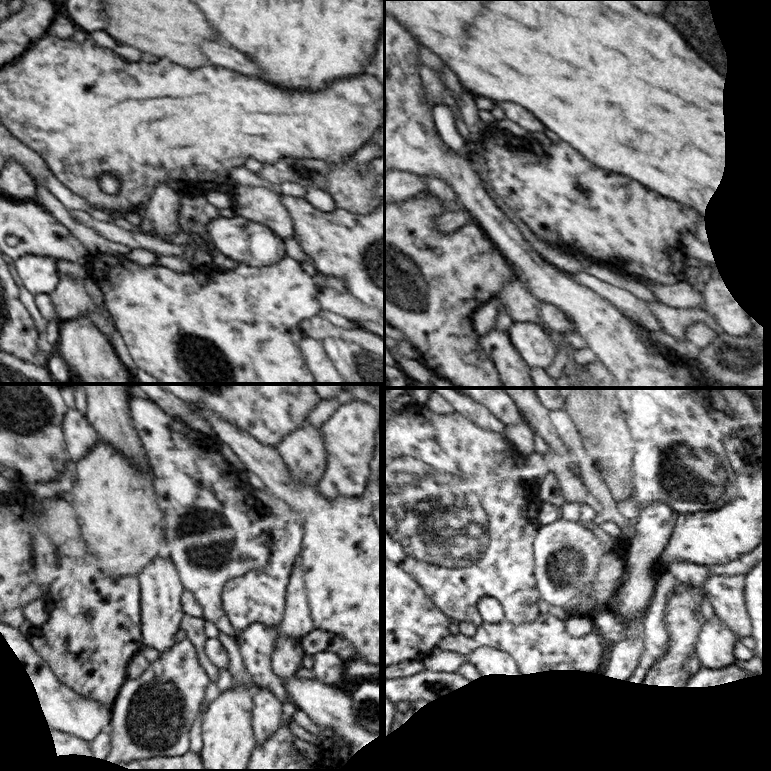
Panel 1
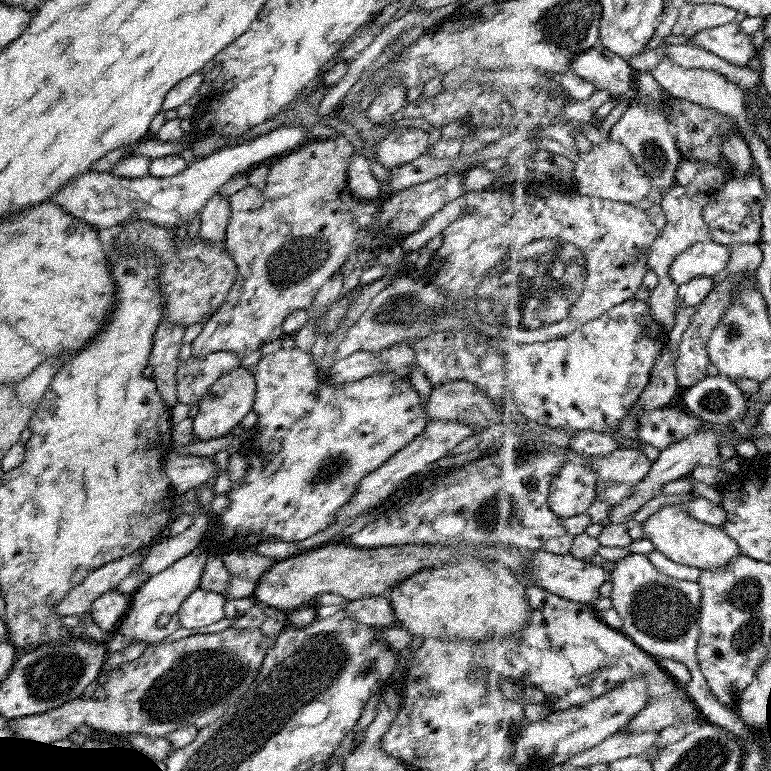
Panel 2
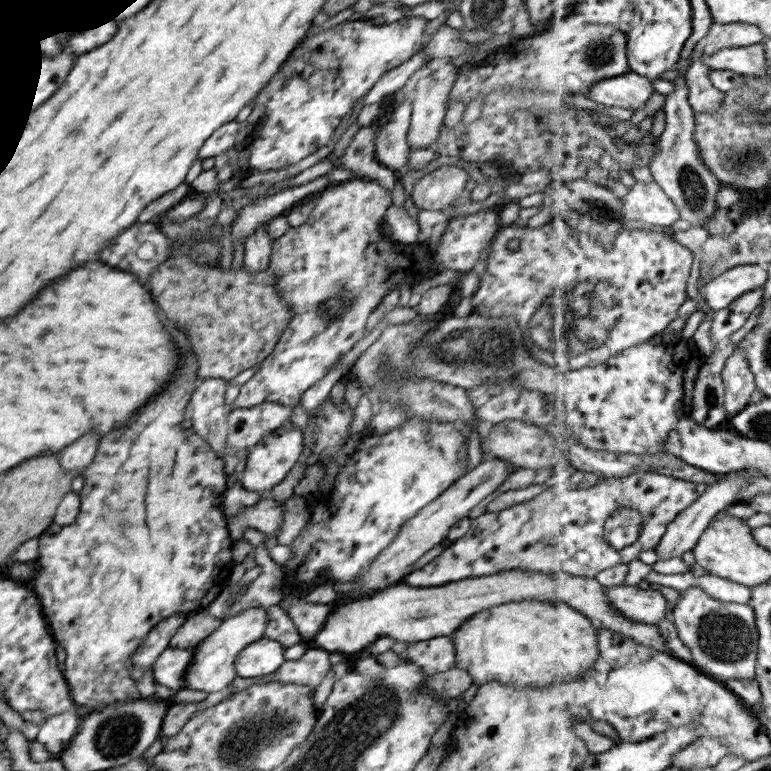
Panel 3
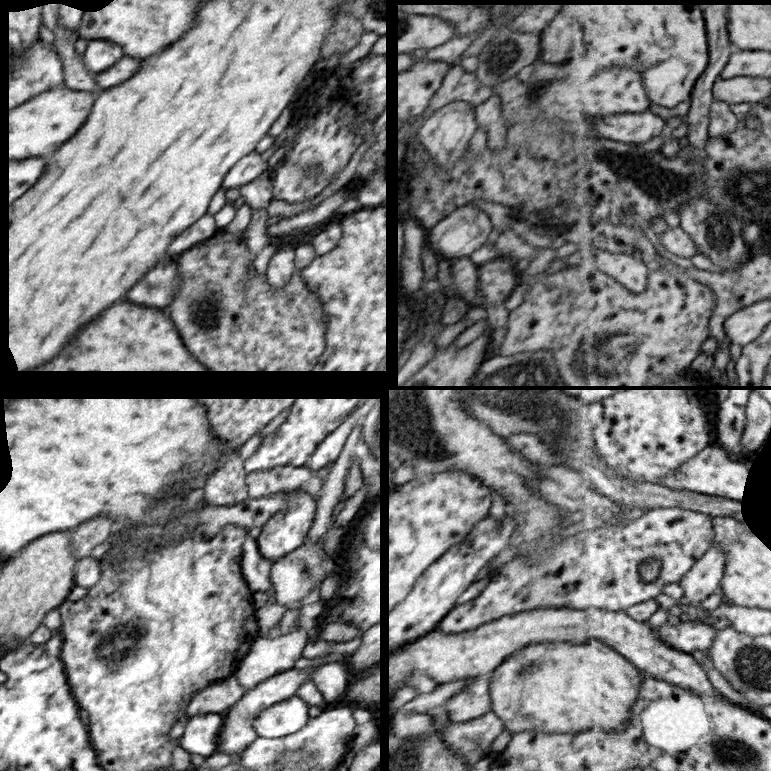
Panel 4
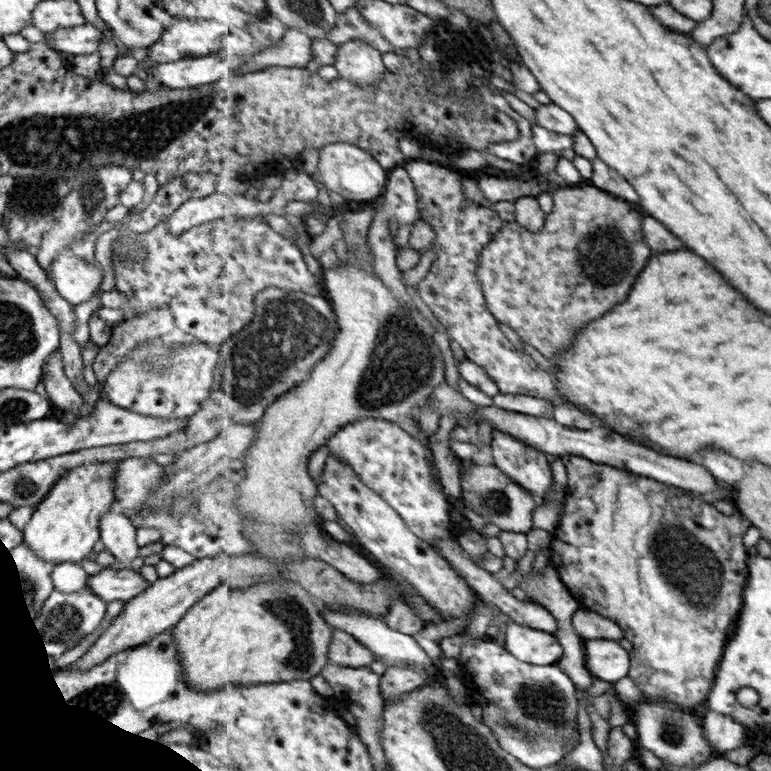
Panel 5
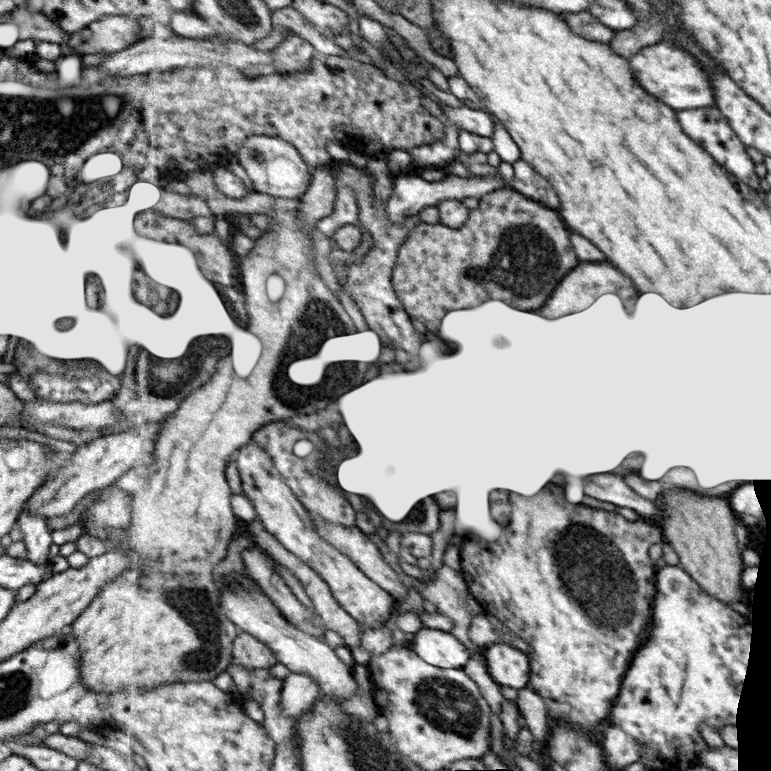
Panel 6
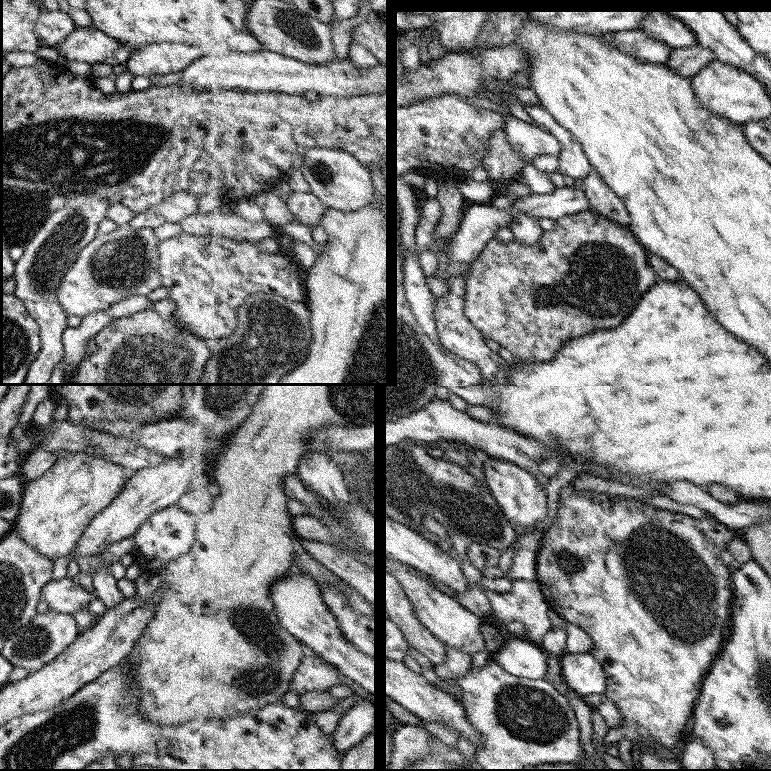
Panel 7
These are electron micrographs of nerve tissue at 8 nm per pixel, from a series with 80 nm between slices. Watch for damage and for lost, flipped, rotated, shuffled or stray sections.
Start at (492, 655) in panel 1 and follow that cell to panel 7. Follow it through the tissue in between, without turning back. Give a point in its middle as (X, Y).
(123, 264)

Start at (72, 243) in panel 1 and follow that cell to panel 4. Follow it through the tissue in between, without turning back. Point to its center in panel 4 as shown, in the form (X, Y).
(236, 733)

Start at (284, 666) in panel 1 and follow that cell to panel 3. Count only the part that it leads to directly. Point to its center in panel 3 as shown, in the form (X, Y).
(562, 531)

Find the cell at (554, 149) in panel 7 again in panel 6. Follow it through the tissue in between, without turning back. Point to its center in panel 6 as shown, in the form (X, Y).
(478, 121)

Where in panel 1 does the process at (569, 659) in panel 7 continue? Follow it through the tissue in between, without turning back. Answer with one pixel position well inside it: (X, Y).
(13, 179)

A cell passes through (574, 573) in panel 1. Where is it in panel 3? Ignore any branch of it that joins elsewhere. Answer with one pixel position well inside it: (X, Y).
(647, 202)

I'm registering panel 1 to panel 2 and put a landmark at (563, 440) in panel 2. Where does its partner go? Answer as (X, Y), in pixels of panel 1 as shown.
(291, 576)

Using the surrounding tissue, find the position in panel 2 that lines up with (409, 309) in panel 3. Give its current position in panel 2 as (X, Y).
(365, 269)

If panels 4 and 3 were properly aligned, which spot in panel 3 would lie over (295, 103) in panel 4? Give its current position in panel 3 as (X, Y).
(278, 72)

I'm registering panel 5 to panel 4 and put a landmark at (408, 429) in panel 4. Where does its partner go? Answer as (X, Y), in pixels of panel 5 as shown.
(401, 369)

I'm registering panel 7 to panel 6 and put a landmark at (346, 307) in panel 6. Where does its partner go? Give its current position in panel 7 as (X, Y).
(423, 334)

